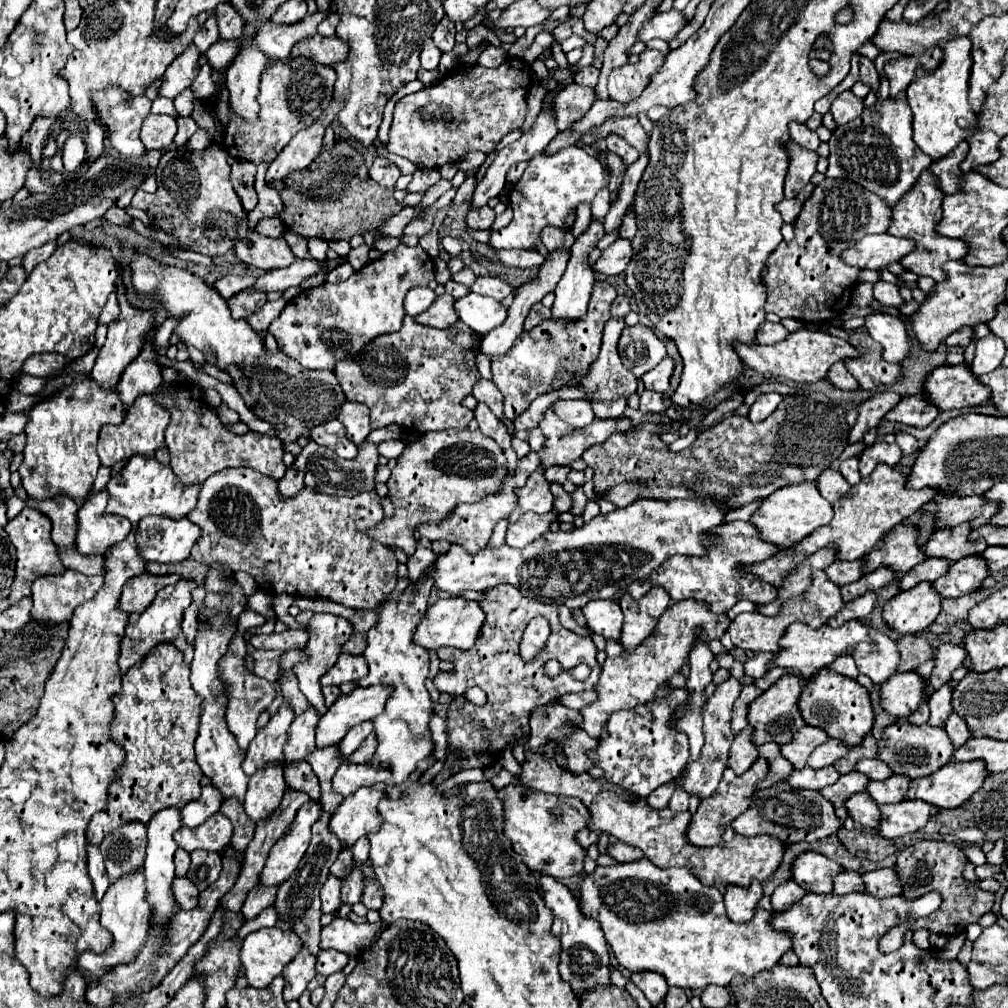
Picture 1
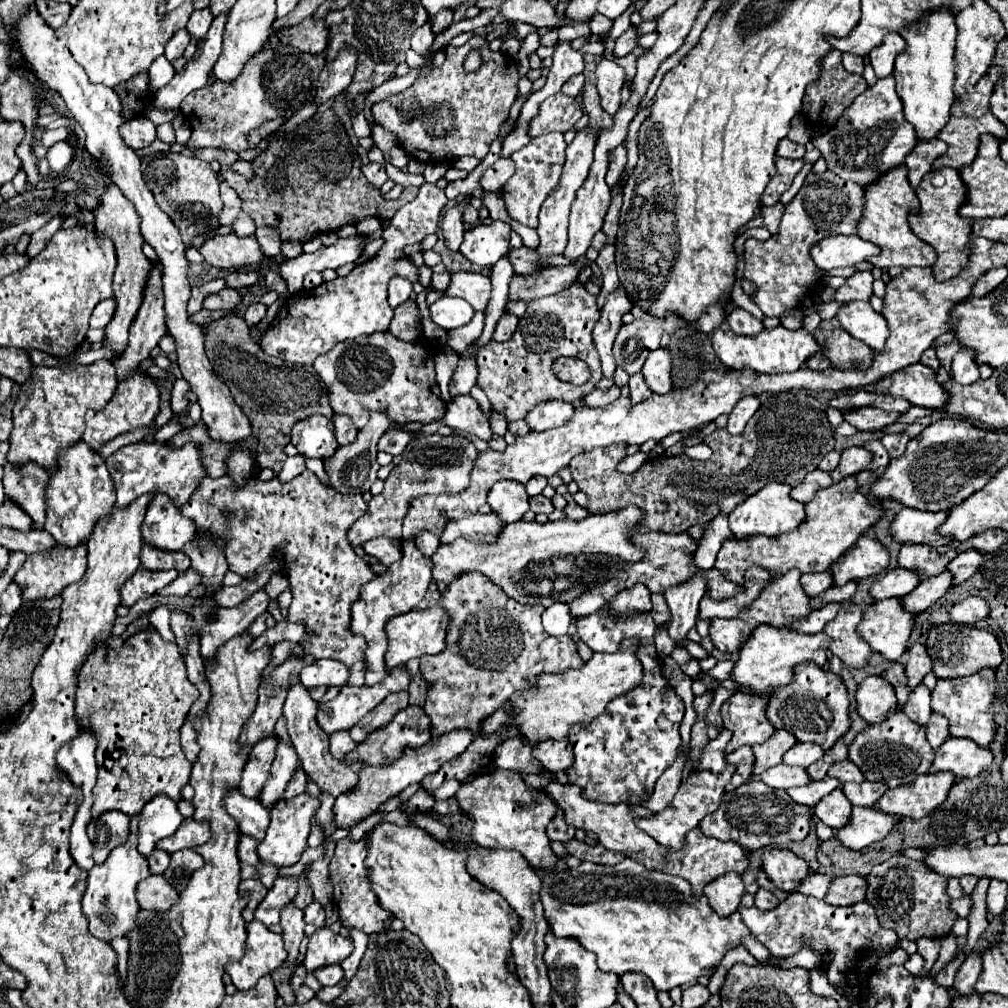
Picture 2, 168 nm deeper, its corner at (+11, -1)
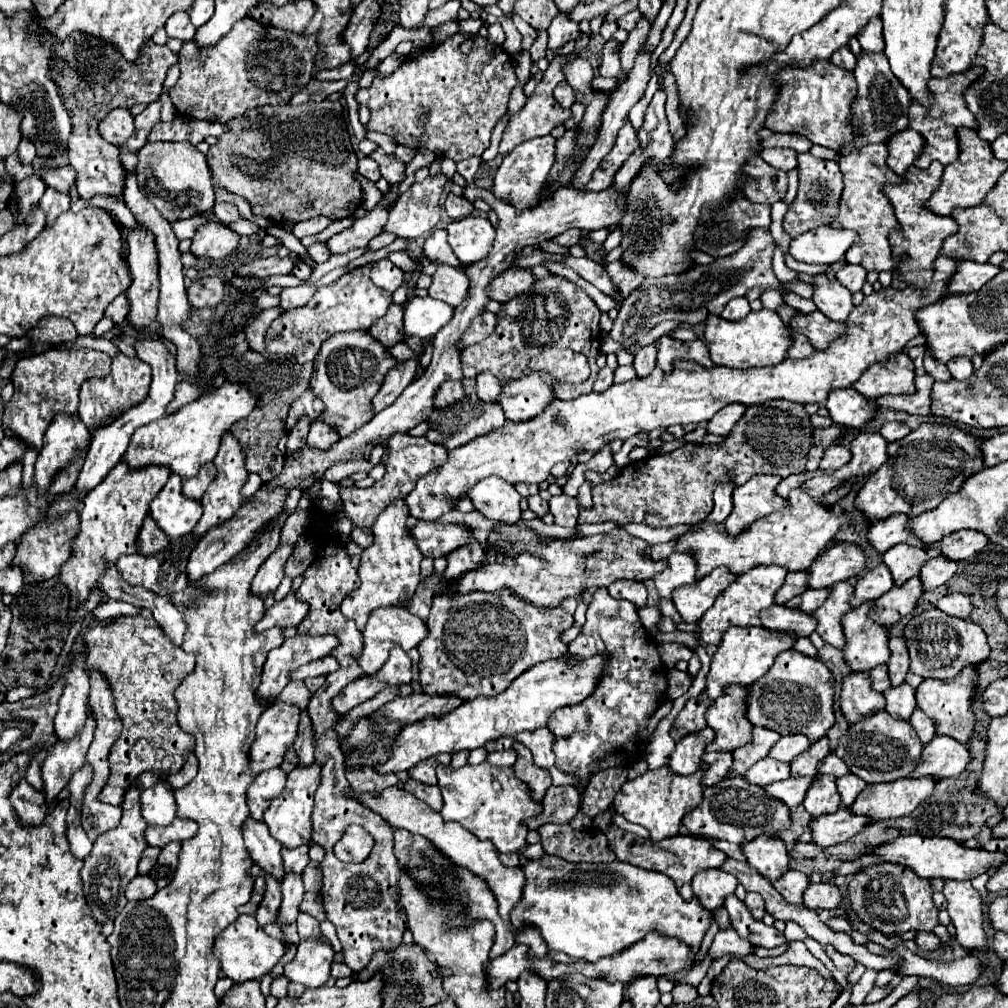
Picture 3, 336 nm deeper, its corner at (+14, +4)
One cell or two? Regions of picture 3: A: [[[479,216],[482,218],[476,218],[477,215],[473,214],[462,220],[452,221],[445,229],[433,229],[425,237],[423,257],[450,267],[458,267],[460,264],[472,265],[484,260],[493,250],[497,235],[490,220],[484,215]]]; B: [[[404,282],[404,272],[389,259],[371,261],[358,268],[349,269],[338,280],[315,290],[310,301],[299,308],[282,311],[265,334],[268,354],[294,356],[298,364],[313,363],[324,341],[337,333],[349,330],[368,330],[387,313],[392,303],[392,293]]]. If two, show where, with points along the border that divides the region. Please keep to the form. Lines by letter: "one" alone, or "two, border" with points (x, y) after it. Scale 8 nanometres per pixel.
A: two, border (445, 228), (449, 245), (461, 263)
B: two, border (375, 262), (369, 273), (371, 281), (391, 293)

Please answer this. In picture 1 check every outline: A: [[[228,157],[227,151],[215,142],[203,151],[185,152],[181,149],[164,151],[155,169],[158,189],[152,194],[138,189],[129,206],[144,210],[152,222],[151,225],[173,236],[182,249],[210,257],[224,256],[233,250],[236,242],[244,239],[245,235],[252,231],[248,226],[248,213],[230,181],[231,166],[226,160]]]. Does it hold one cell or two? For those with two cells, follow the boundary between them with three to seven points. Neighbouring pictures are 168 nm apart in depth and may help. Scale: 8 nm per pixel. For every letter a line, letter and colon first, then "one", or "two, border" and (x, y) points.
A: one

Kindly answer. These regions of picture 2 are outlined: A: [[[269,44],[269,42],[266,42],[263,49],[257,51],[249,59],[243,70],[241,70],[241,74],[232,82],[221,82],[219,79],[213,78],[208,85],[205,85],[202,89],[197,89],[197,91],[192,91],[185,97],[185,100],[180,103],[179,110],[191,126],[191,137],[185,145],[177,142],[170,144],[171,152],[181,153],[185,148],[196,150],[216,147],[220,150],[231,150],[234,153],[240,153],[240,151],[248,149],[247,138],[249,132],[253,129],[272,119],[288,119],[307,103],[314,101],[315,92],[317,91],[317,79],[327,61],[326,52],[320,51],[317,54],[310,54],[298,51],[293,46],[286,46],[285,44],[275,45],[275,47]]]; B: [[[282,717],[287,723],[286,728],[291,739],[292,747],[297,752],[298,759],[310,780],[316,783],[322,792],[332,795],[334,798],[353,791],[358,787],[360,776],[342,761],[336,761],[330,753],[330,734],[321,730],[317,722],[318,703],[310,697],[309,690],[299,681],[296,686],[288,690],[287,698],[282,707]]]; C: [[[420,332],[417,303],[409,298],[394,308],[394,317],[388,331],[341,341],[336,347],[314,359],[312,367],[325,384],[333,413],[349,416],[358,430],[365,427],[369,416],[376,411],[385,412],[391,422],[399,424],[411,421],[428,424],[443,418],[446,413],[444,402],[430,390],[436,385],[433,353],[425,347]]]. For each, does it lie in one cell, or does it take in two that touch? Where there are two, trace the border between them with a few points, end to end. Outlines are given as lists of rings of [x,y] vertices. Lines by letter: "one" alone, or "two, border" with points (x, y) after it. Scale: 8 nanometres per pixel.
A: one
B: one
C: two, border (387, 332), (405, 341), (420, 339)

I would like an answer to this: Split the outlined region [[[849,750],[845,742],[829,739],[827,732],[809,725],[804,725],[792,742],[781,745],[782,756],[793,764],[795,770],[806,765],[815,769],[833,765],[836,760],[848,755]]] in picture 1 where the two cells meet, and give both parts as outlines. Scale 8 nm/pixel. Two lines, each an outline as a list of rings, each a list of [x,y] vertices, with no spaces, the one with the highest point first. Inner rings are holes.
[[[804,725],[800,732],[794,735],[792,742],[781,745],[784,759],[793,764],[795,770],[805,768],[809,755],[829,739],[828,733],[817,726]]]
[[[828,739],[827,742],[817,746],[809,755],[807,766],[820,769],[825,766],[833,765],[839,758],[844,758],[849,753],[849,746],[838,739]]]

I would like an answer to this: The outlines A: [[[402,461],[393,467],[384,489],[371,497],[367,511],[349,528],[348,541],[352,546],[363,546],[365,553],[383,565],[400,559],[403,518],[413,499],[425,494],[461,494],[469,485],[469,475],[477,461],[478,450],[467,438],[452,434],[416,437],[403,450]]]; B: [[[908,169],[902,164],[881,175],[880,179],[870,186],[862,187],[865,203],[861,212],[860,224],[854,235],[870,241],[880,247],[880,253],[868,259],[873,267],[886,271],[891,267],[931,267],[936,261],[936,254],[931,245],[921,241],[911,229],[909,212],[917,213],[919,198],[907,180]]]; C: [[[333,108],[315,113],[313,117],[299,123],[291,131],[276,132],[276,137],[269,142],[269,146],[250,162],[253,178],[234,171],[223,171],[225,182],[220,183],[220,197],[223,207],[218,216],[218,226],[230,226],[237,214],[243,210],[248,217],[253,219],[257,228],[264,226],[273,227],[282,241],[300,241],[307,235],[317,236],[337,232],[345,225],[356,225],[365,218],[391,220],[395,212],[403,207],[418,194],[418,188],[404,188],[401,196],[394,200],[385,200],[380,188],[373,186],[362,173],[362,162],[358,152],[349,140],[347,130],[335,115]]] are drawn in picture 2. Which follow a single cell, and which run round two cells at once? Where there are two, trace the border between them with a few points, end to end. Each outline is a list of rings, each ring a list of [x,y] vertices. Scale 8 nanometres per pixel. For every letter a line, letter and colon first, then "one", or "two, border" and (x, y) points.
A: two, border (398, 541), (387, 537), (376, 537), (369, 539), (363, 545)
B: one
C: two, border (225, 182), (236, 192), (241, 202), (241, 209)

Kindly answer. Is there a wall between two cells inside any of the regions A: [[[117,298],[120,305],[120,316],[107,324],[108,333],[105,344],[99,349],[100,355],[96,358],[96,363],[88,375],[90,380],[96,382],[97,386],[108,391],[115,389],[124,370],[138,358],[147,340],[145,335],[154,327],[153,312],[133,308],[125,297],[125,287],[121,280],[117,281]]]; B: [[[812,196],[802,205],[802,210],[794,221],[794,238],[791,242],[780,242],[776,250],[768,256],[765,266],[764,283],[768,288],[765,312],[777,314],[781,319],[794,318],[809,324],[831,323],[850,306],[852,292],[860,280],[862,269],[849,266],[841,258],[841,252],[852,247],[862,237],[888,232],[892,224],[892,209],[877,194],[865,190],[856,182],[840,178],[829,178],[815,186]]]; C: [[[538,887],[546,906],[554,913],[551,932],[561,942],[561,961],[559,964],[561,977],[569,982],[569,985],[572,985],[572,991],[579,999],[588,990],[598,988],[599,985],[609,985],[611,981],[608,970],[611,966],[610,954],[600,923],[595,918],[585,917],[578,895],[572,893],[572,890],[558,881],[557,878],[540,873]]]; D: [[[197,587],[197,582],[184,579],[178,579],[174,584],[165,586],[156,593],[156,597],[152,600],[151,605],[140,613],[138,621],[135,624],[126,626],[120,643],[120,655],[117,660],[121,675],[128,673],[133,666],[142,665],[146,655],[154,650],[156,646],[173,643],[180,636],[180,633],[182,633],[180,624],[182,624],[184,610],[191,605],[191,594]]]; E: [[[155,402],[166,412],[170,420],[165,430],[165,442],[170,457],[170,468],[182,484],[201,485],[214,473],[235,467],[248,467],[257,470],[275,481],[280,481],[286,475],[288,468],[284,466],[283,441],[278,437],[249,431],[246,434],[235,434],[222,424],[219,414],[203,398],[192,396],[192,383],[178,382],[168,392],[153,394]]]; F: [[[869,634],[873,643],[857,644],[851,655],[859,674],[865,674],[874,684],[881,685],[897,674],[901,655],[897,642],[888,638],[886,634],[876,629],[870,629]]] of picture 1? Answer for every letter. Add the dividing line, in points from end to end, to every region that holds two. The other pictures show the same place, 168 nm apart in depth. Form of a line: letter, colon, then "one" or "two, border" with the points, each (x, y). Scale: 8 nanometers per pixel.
A: one
B: one
C: one
D: one
E: one
F: one

